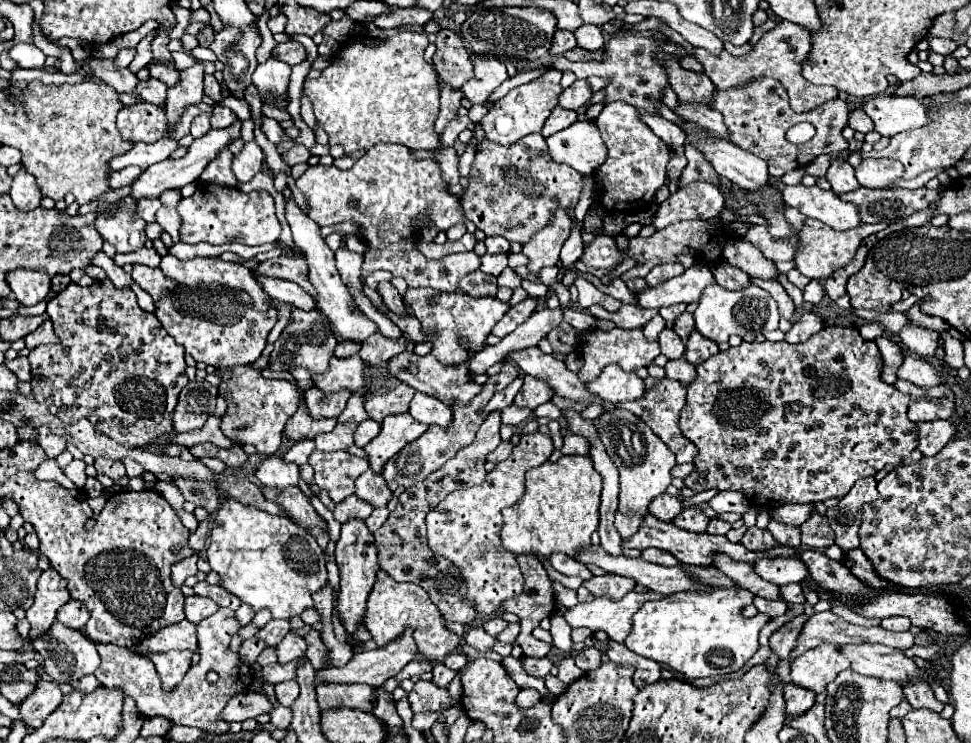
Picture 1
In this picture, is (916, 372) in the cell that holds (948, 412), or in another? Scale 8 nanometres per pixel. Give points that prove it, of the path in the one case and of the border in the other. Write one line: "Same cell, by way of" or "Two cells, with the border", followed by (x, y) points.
Two cells, with the border (899, 379), (907, 380), (922, 388), (939, 386), (943, 381)

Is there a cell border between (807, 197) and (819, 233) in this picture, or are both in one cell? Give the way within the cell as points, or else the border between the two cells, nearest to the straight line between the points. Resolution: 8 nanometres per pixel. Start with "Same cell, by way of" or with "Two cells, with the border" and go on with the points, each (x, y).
Two cells, with the border (805, 218), (820, 220), (820, 222), (827, 224), (830, 228), (837, 231), (851, 230), (861, 223)

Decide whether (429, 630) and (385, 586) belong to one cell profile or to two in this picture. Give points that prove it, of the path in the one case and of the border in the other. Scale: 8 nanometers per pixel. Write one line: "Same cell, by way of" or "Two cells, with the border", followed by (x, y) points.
Same cell, by way of (412, 605)

